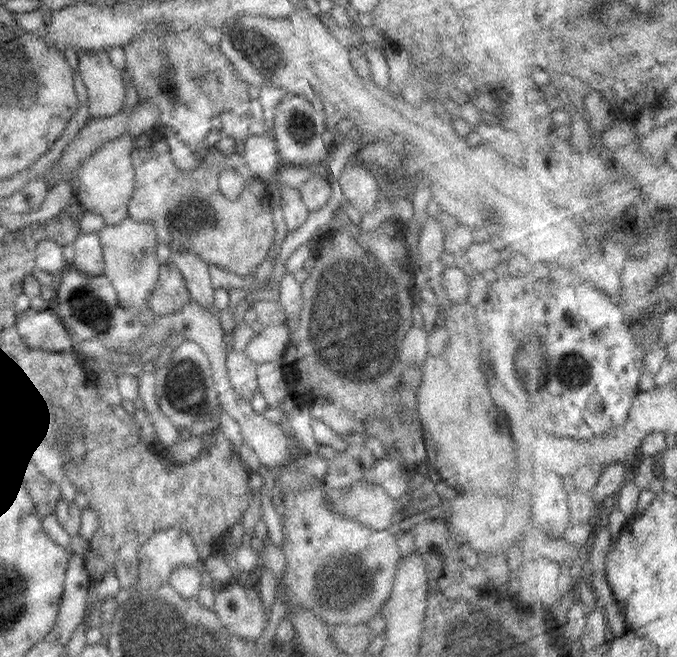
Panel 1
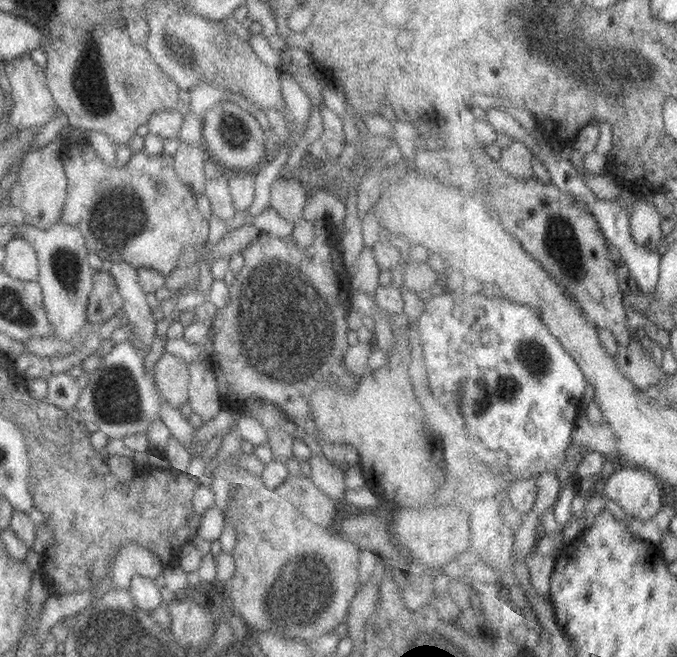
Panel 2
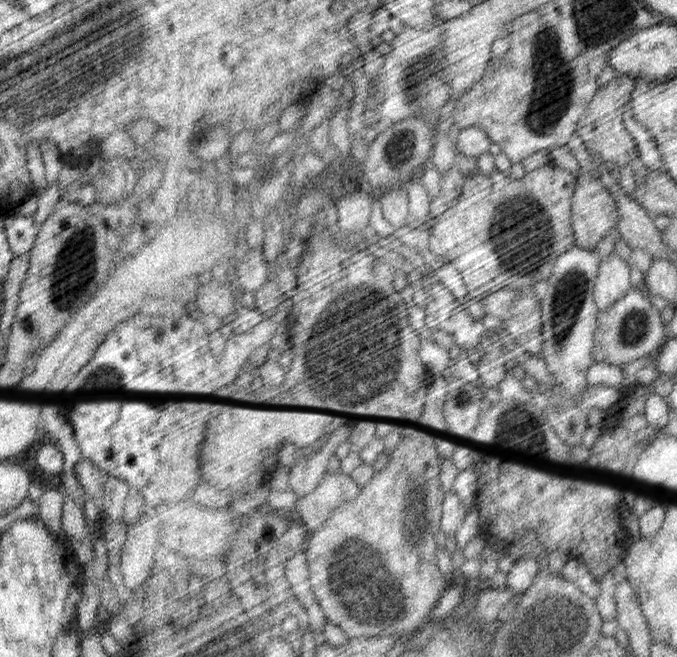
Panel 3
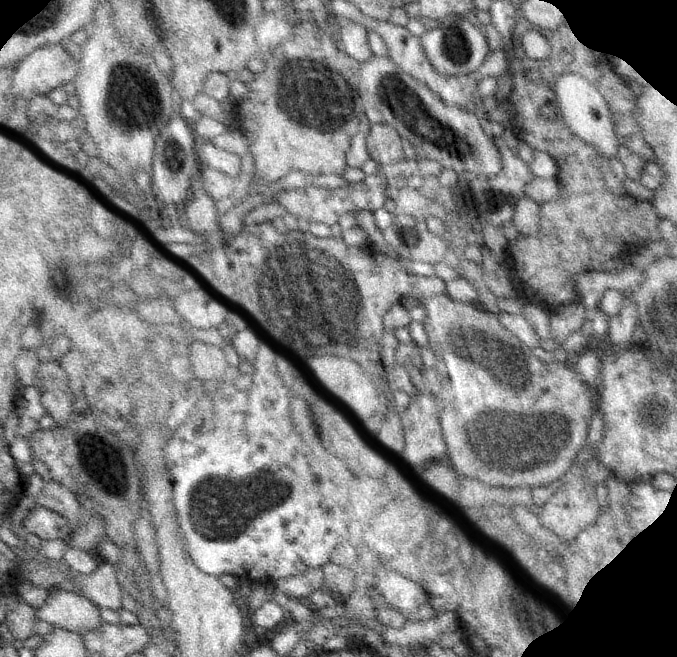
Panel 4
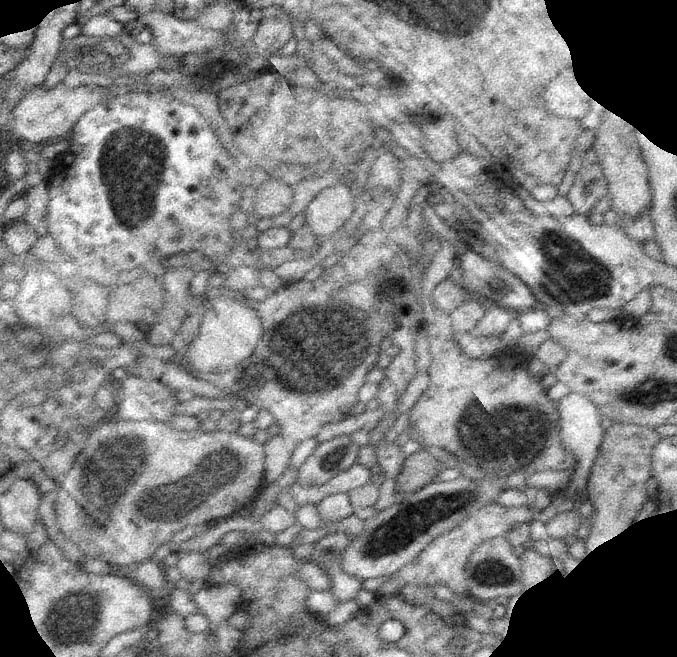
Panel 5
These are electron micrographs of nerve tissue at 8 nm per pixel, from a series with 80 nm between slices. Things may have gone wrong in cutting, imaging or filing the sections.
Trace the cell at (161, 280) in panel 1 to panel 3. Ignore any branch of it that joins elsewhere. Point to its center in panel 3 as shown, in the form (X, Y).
(524, 322)

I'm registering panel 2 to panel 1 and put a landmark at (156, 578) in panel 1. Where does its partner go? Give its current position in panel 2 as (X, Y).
(114, 592)

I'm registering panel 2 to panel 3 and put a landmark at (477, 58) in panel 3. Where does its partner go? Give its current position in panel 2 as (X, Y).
(161, 42)

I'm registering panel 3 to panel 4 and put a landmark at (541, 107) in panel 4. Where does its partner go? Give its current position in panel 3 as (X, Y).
(636, 439)

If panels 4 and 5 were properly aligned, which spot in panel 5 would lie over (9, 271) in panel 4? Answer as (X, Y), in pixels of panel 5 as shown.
(443, 71)

